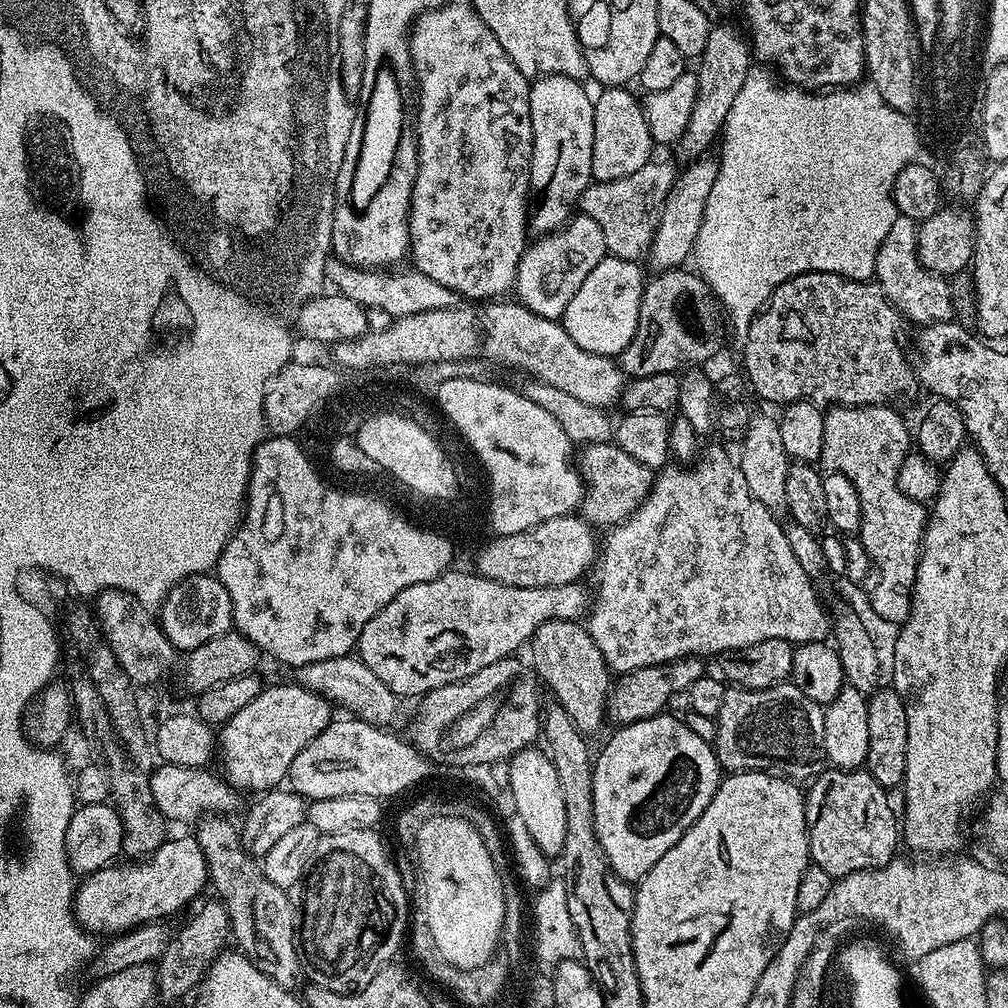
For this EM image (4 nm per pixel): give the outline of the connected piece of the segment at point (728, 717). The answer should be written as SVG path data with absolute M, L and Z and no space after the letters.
M790 682L772 688L726 687L722 710L715 719L714 751L721 769L768 772L788 780L808 782L825 767L824 708Z

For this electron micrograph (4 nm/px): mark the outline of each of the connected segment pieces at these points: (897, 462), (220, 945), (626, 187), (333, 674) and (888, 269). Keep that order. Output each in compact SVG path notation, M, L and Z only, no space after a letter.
M837 404L829 407L824 412L824 429L822 430L822 454L820 455L818 464L825 473L837 472L838 474L846 474L846 478L850 478L850 482L854 482L854 490L858 490L858 502L862 502L862 522L860 523L860 531L858 533L862 546L866 546L866 554L872 559L874 569L874 581L876 585L872 588L872 612L880 620L885 620L888 624L899 626L907 620L908 615L912 612L912 587L916 581L916 571L918 570L918 562L920 561L920 546L924 543L924 526L928 523L930 516L926 511L925 505L914 498L908 498L906 494L898 488L898 472L902 467L902 462L914 444L914 436L910 431L910 424L903 420L898 413L888 404Z
M212 898L209 904L204 904L180 929L176 932L176 937L169 942L168 945L163 945L162 951L158 956L158 963L155 965L156 971L156 990L158 993L159 1003L172 1004L175 1000L180 1000L188 991L195 989L200 981L204 979L204 975L208 972L217 956L225 951L230 944L230 929L228 926L228 912L224 909L224 905L219 899Z
M651 160L625 178L593 181L588 185L578 208L583 215L594 219L601 227L609 255L637 261L647 253L659 223L661 206L677 175L677 168L670 163Z
M356 654L310 662L295 669L294 680L306 690L324 697L337 709L345 708L348 711L345 713L367 724L374 724L377 728L391 729L404 712L405 701L396 696L394 690L390 690L390 686L386 686L386 682L382 682L382 678L378 678L378 674L374 674L374 670L370 670L370 666L366 666L366 662L362 662Z
M897 215L894 226L890 226L890 234L882 238L876 255L875 283L880 285L888 301L900 312L901 316L912 320L916 326L937 324L943 320L952 320L952 288L945 277L934 274L922 266L916 253L918 234L917 221Z

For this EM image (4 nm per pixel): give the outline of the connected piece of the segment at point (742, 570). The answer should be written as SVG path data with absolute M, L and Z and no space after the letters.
M712 448L708 453L705 451L691 466L672 462L659 469L648 490L648 497L621 524L615 525L607 533L608 541L602 544L602 559L598 564L600 589L595 589L594 605L587 617L586 627L590 638L594 638L594 646L602 650L602 658L606 658L609 669L613 673L623 674L655 664L669 664L671 660L683 660L685 656L709 658L715 652L731 654L758 642L766 642L766 638L791 640L793 645L811 640L827 641L830 636L830 616L825 605L823 608L816 597L817 585L806 574L806 570L802 570L798 558L794 558L794 550L790 550L790 542L786 542L784 524L772 516L775 516L773 509L762 506L762 502L750 494L750 486L746 486L746 478L742 478L739 463L733 457L731 460L720 448Z

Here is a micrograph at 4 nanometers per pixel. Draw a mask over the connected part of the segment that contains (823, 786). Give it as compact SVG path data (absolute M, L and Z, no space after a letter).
M867 769L821 771L805 793L809 859L834 880L888 864L900 846L900 822L888 796Z

